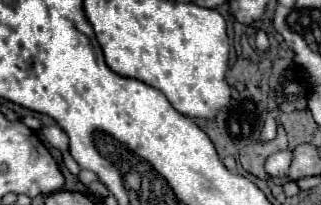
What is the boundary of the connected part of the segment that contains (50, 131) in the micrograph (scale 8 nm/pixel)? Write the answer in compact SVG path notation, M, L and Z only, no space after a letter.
M47 125L47 127L43 129L43 137L45 137L53 147L57 147L61 153L67 151L69 139L67 139L67 135L65 135L65 131L63 131L61 127L57 127L57 125Z

